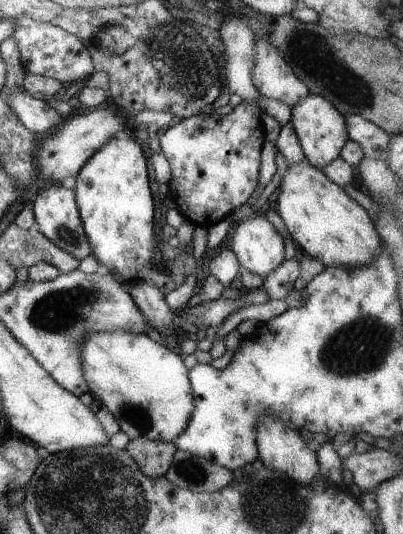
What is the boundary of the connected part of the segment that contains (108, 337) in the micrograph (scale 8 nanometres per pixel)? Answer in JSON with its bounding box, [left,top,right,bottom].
[81,331,194,443]

